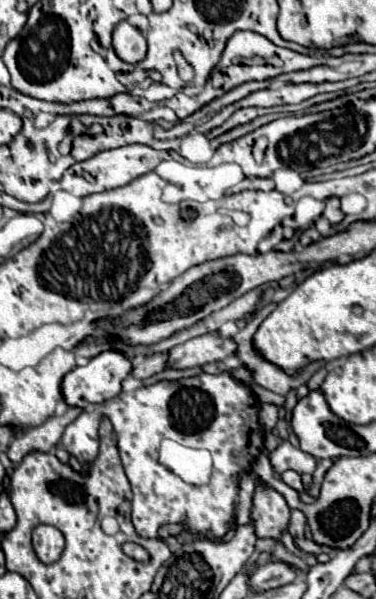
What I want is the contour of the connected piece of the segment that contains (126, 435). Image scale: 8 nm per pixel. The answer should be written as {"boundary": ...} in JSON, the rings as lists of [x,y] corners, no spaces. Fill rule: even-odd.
{"boundary":[[[201,373],[189,379],[159,381],[155,385],[141,387],[133,393],[121,393],[105,401],[93,411],[83,411],[65,429],[61,441],[65,443],[67,451],[75,455],[79,461],[93,461],[97,457],[99,423],[103,417],[109,417],[109,421],[113,423],[113,431],[117,435],[121,461],[133,489],[133,525],[135,525],[137,535],[145,539],[157,539],[161,525],[181,523],[181,525],[191,527],[193,531],[203,533],[205,537],[221,537],[231,527],[231,521],[235,515],[235,503],[239,497],[239,475],[251,469],[251,463],[261,451],[263,429],[259,425],[257,411],[259,411],[259,401],[255,399],[253,391],[245,383],[233,379],[229,373],[217,373],[217,375]],[[167,437],[177,439],[179,443],[185,443],[189,447],[203,447],[213,455],[213,473],[211,473],[209,483],[189,485],[159,463],[159,445]]]}

